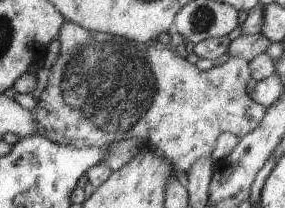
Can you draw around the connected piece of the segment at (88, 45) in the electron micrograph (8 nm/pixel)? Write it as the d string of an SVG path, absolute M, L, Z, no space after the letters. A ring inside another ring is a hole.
M65 21L62 24L57 39L60 41L58 58L50 68L47 85L44 87L40 97L37 98L36 106L30 110L33 113L36 122L35 135L45 137L54 143L63 146L72 146L73 148L78 149L90 146L102 148L107 144L120 140L140 138L160 149L165 157L172 162L176 171L182 175L189 172L191 167L199 160L211 157L219 135L229 133L241 138L242 136L248 135L251 131L254 131L265 116L267 108L257 104L250 97L249 93L246 92L246 89L248 89L248 81L250 81L251 78L251 71L249 68L249 61L246 61L244 58L231 56L224 64L217 67L214 66L207 71L201 71L198 70L194 64L189 63L186 58L174 55L172 51L168 50L164 44L157 40L132 43L125 37L116 37L115 35L86 31L84 27L80 27L80 25L69 21Z

